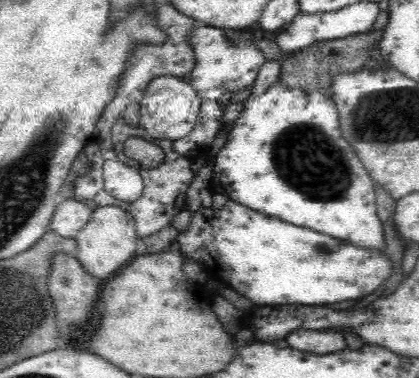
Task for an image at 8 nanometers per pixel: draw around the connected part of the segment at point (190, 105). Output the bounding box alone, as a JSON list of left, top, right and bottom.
[140,75,202,143]

